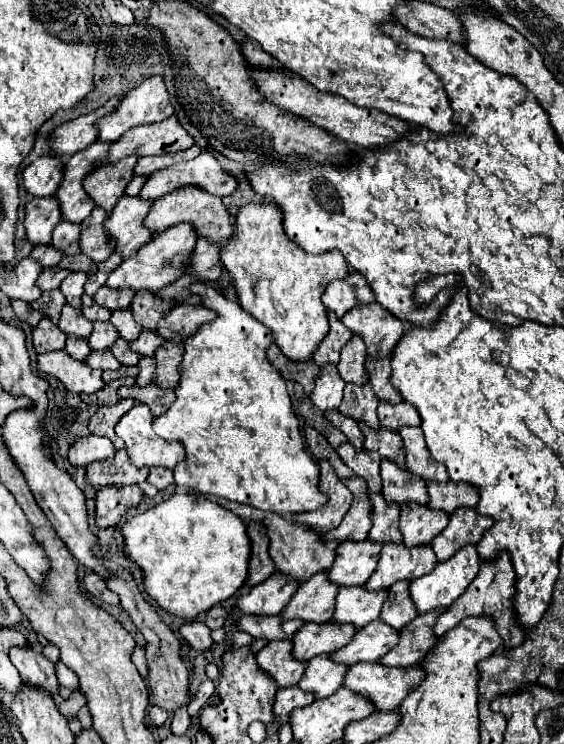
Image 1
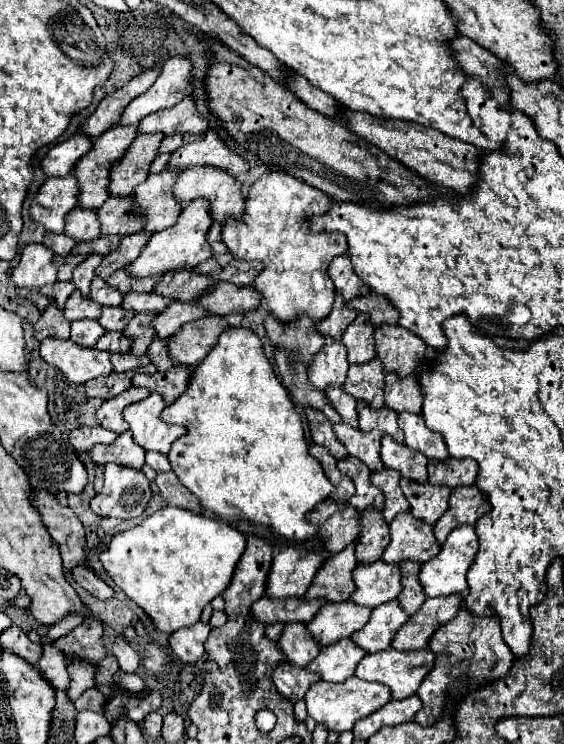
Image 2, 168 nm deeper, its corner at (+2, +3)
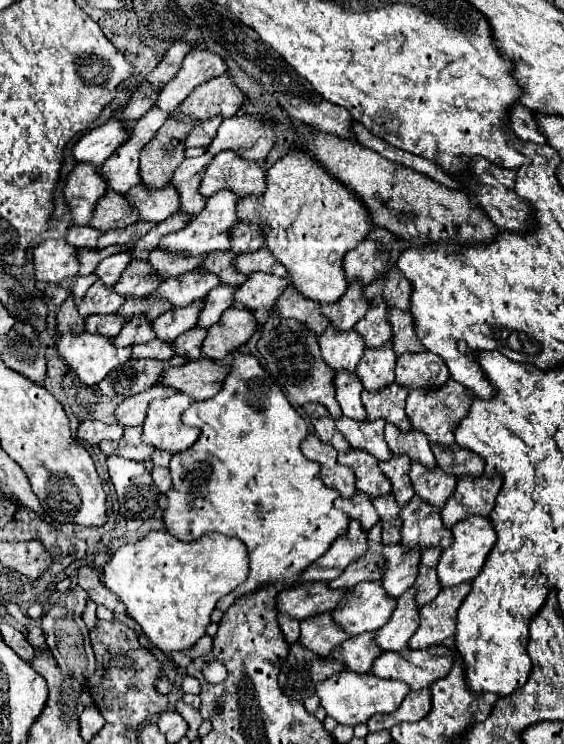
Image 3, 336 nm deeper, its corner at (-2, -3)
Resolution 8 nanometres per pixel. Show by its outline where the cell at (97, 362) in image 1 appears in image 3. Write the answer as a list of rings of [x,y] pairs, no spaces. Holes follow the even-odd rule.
[[[135,317],[123,325],[121,333],[113,339],[113,345],[131,347],[135,343],[147,343],[151,339],[155,339],[155,333],[153,333],[149,321],[145,317],[139,317],[139,319]]]

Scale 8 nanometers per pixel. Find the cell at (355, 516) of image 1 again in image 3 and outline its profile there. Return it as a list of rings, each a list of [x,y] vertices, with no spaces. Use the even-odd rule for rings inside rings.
[[[351,449],[349,453],[339,453],[337,461],[355,471],[357,489],[361,493],[369,495],[371,499],[373,497],[385,497],[391,493],[391,481],[381,473],[377,459],[373,459],[369,453]]]

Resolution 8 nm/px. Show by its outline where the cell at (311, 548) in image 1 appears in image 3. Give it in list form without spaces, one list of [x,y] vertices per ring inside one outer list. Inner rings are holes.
[[[357,493],[353,499],[337,499],[335,505],[343,505],[343,511],[361,523],[365,531],[369,531],[373,525],[379,523],[379,515],[371,505],[371,499],[365,493]],[[349,507],[349,509],[347,509]]]

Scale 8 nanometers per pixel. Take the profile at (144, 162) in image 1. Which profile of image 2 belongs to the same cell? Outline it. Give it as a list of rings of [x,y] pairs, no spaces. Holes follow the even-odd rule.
[[[169,135],[169,137],[165,137],[163,139],[163,143],[161,143],[161,149],[159,149],[159,153],[173,153],[173,151],[177,151],[183,143],[187,143],[187,137],[189,135]]]

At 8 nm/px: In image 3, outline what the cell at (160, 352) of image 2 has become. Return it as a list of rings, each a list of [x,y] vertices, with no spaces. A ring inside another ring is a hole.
[[[189,329],[187,333],[179,335],[175,341],[173,341],[173,351],[175,355],[187,359],[187,361],[195,361],[197,357],[201,357],[201,343],[205,339],[205,333],[207,329]]]

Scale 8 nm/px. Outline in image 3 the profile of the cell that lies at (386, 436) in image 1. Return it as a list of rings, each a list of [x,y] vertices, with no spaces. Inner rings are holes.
[[[389,385],[377,393],[363,391],[361,401],[367,411],[367,421],[377,421],[383,419],[385,423],[391,423],[403,431],[407,431],[407,415],[405,415],[405,399],[407,399],[407,389],[399,385]]]

